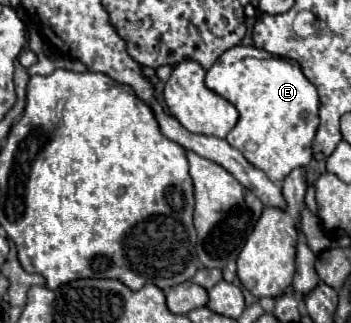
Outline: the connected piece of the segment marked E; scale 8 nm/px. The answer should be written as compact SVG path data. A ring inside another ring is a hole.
M235 46L223 52L217 58L217 62L207 70L205 84L213 92L229 100L239 112L239 120L235 128L227 134L227 142L233 148L237 148L257 170L263 170L269 180L281 182L291 170L307 166L311 162L313 158L311 142L319 126L319 114L317 114L319 96L317 96L317 88L303 76L295 60L277 58L255 46Z

